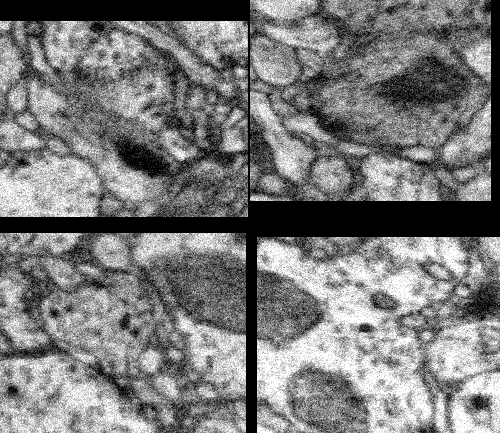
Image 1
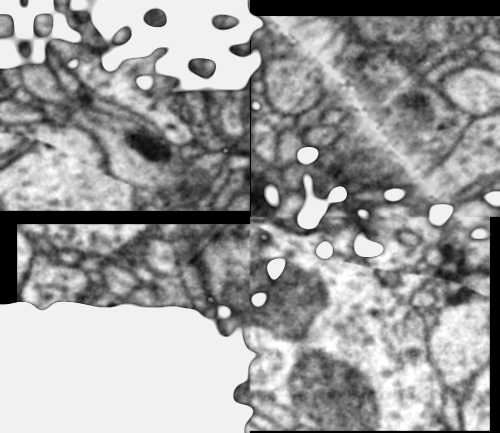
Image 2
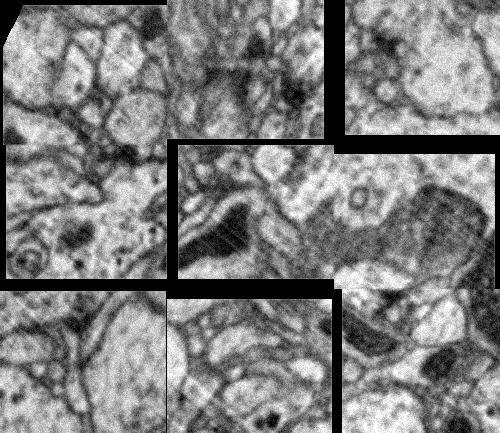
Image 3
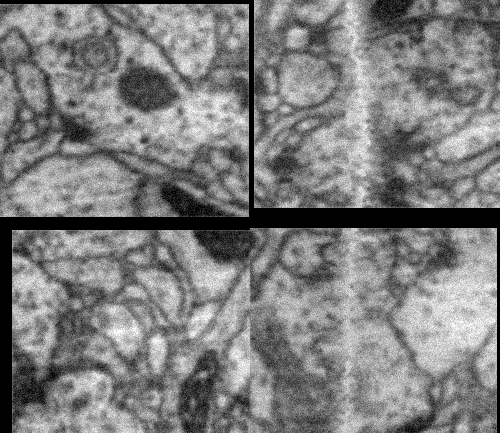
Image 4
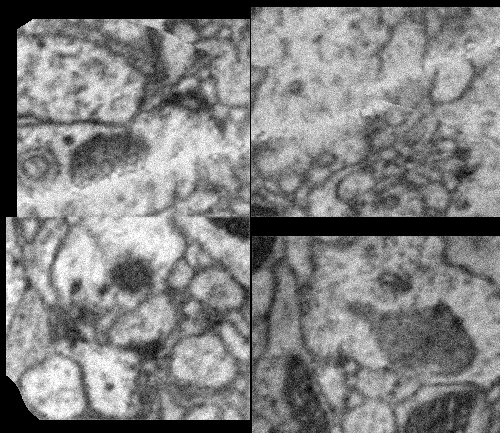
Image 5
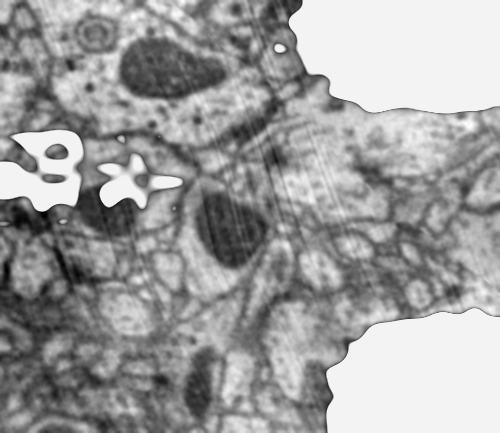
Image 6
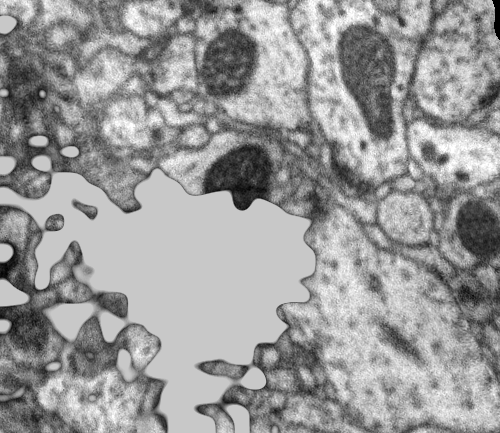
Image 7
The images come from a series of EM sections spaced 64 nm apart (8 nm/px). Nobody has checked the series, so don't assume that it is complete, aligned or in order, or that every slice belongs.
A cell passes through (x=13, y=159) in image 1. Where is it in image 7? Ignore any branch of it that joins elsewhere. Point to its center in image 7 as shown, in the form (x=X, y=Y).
(x=251, y=65)

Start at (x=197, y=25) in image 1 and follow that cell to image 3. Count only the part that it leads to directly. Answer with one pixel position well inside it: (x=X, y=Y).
(x=20, y=140)

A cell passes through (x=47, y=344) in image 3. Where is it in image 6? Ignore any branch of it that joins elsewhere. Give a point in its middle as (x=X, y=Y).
(x=32, y=48)

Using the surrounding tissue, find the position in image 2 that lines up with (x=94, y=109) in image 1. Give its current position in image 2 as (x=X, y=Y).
(x=89, y=85)

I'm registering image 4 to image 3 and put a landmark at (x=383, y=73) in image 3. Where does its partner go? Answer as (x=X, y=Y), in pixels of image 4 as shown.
(x=420, y=265)

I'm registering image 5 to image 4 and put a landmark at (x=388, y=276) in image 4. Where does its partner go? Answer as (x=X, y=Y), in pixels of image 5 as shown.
(x=427, y=209)

